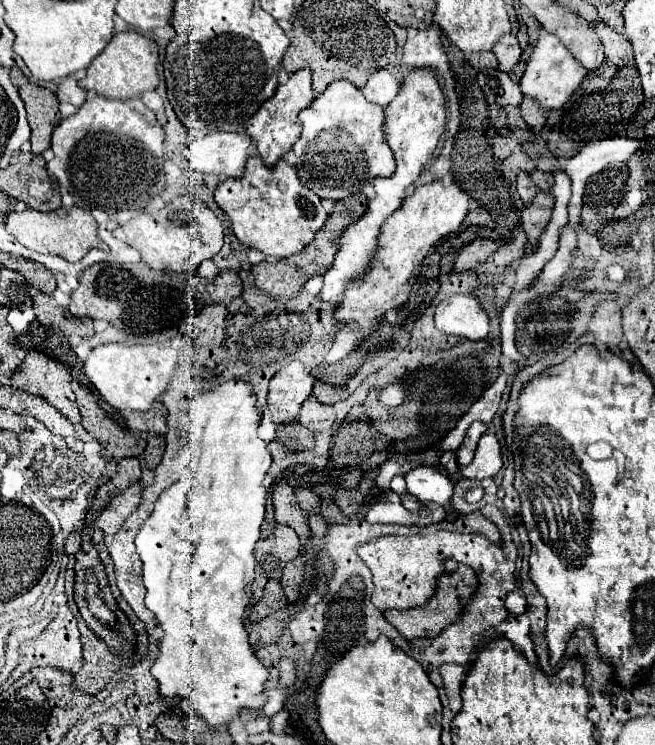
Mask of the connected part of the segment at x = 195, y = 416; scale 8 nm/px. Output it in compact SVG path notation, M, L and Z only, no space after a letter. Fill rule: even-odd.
M230 379L230 381L216 383L214 387L210 387L206 391L192 391L192 421L188 421L188 439L184 441L184 447L180 449L178 461L174 461L184 462L185 466L183 466L182 477L172 487L168 487L162 493L162 497L158 497L152 515L144 521L144 525L140 527L140 531L136 535L136 549L138 549L140 559L144 563L142 577L144 577L144 585L148 589L148 593L146 593L146 607L156 615L158 625L164 631L164 637L160 639L160 645L158 645L158 659L154 661L152 675L158 679L158 689L160 689L162 697L184 695L184 697L192 699L194 709L198 705L196 713L202 715L210 727L218 727L218 725L224 725L224 723L228 725L232 721L232 717L240 713L240 707L258 709L266 701L260 693L264 691L264 683L268 679L268 669L254 657L254 653L250 649L250 643L248 643L248 633L246 633L244 623L242 623L242 615L246 611L246 605L252 599L252 583L254 583L254 567L256 567L254 543L260 539L260 525L264 521L264 511L266 511L264 509L266 489L264 489L262 481L264 481L264 475L266 475L266 471L270 467L270 461L272 461L272 455L266 449L266 443L258 437L258 427L260 427L260 413L256 409L256 393L252 391L252 383L250 381ZM200 467L202 469L208 467L210 477L200 475ZM202 483L204 483L204 487L210 487L210 497L206 497L206 491L202 491L202 497L200 497Z

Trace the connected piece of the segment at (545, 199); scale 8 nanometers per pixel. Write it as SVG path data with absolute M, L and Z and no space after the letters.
M538 191L532 203L522 209L522 227L532 247L538 245L538 239L550 221L552 207L554 207L554 197L546 191Z

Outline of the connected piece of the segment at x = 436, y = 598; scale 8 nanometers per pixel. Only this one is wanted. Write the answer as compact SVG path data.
M458 565L456 571L450 573L442 573L438 577L438 585L436 585L436 593L428 599L426 605L422 607L412 607L412 609L386 609L384 617L388 623L392 623L400 635L404 635L406 639L416 639L416 637L436 637L444 627L448 627L450 623L454 623L462 609L466 607L468 599L472 597L472 593L476 591L476 573L472 567L468 565Z

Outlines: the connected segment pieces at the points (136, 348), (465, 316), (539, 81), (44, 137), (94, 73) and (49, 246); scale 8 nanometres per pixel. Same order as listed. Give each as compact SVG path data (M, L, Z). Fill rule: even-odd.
M166 341L156 345L126 345L126 343L106 343L98 345L92 355L84 363L84 373L90 379L90 383L98 389L98 393L104 397L108 405L114 409L134 409L134 411L148 411L154 399L166 389L166 383L172 381L176 375L178 361L182 359L182 353L178 353L178 341Z
M452 295L434 311L436 329L472 341L488 335L488 317L474 295Z
M542 33L536 45L532 47L530 59L526 61L526 69L520 79L520 89L524 95L542 103L544 108L562 109L570 100L570 95L580 87L584 77L586 77L586 69L580 67L580 63L572 57L572 53L564 47L564 43L553 34Z
M14 69L10 77L28 109L28 123L32 127L32 151L40 155L44 149L50 147L52 131L62 121L62 115L58 111L58 99L50 89L30 83L20 69Z
M122 31L112 37L112 41L106 45L106 49L90 63L86 69L86 77L80 79L80 87L94 89L98 95L110 97L110 99L132 99L138 97L144 91L156 89L158 85L158 45L156 41L136 33L136 31Z
M60 207L52 213L44 213L36 209L26 211L12 211L6 215L6 229L10 235L14 235L24 247L34 249L38 253L52 253L60 255L68 261L82 259L90 249L106 249L106 245L100 241L96 233L96 221L94 217L82 209L82 207Z

